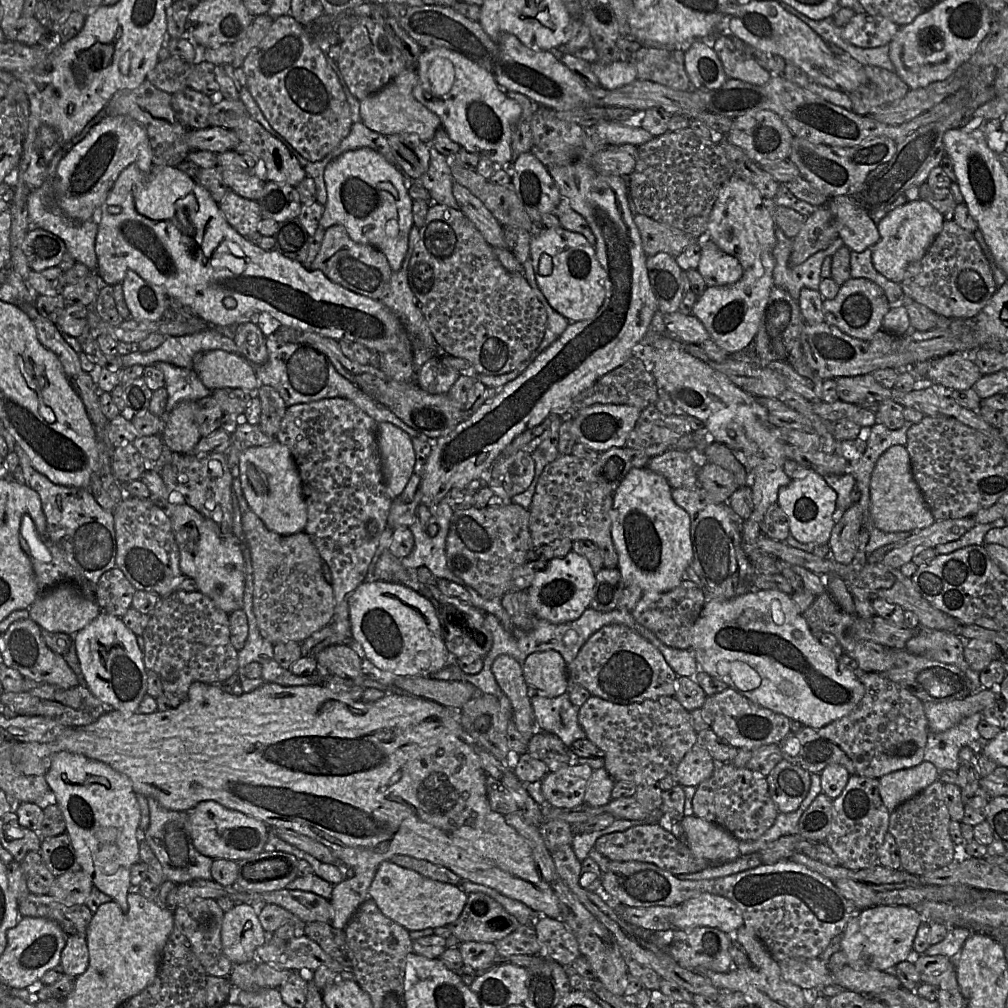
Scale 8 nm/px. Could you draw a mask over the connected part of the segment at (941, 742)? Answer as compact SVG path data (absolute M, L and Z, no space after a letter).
M977 712L946 731L940 733L929 731L923 760L934 764L939 774L944 770L957 771L958 753L961 748L982 741L977 729L982 718L981 712Z

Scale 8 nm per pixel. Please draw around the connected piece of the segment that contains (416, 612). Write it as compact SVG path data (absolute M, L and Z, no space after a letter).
M382 580L362 582L348 600L351 637L358 642L367 659L376 668L396 676L429 675L455 661L445 647L439 620L432 604L400 583Z

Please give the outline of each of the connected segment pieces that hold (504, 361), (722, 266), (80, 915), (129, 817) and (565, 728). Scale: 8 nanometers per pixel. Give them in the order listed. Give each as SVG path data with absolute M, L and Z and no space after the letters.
M430 203L424 224L419 229L419 239L414 246L409 262L408 283L440 350L444 354L467 360L471 365L471 370L475 373L498 376L511 372L530 357L544 337L547 323L546 310L535 296L523 273L512 273L503 267L495 255L494 248L484 239L482 234L460 209L453 209L438 203Z
M707 237L697 239L701 248L697 270L707 287L728 286L740 280L744 268L737 258L722 251Z
M30 893L18 901L21 917L42 917L56 922L69 935L78 935L86 939L93 914L86 904L66 905L50 895Z
M60 751L51 758L46 781L55 795L56 804L61 809L77 860L84 872L92 879L93 885L109 895L126 913L129 910L127 895L131 886L131 867L140 861L139 833L140 808L131 780L109 765L90 759L82 754Z
M568 691L554 698L537 694L530 698L530 702L536 729L555 734L568 748L574 741L586 738L578 722L579 707L570 702Z

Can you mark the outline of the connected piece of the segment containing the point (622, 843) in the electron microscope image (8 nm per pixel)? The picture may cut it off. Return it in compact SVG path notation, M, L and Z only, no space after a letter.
M644 822L622 832L605 834L596 840L594 848L611 861L648 862L674 875L699 872L711 865L710 862L695 857L685 841L667 831L660 822Z

